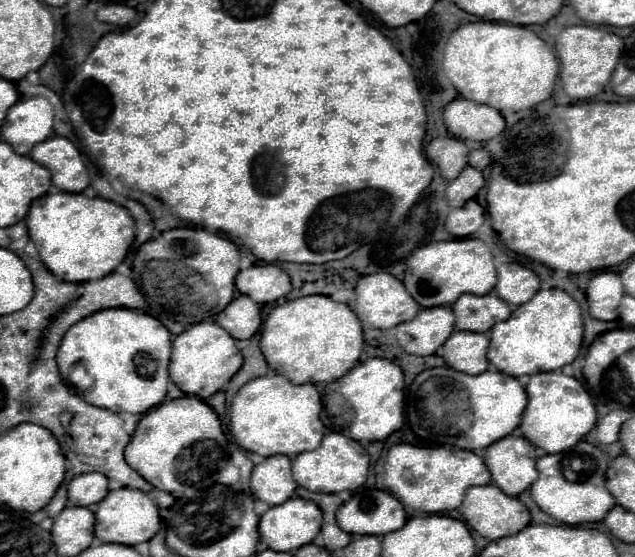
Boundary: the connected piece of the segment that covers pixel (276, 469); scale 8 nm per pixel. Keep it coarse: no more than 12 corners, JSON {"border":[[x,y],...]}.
{"border":[[286,455],[266,457],[252,471],[252,493],[268,505],[296,491]]}

